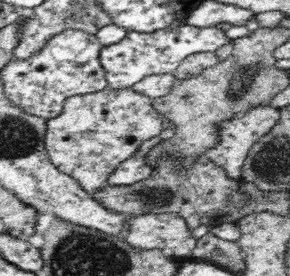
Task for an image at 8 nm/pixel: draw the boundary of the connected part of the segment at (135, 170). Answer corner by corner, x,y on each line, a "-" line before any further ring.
164,120
164,129
156,137
148,139
140,146
138,153
126,159
124,163
118,165
107,179
107,185
134,185
142,179
148,179
152,175
152,167
147,164
146,156
148,150
154,147
160,140
168,139
173,134
172,124

